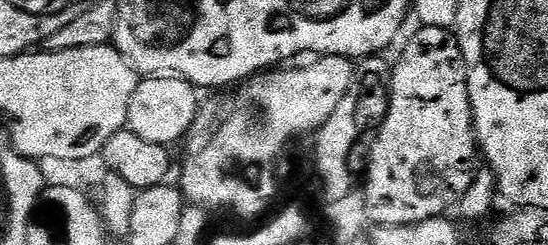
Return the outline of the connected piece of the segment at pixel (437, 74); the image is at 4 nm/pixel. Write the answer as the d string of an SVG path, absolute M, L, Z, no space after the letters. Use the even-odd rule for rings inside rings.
M422 25L419 30L407 43L402 58L392 65L389 74L390 106L378 129L378 138L370 149L370 162L366 165L364 190L369 220L375 226L415 225L424 219L443 216L457 206L458 200L468 191L476 172L474 112L470 109L466 86L466 60L462 58L457 36L450 29L440 27Z

